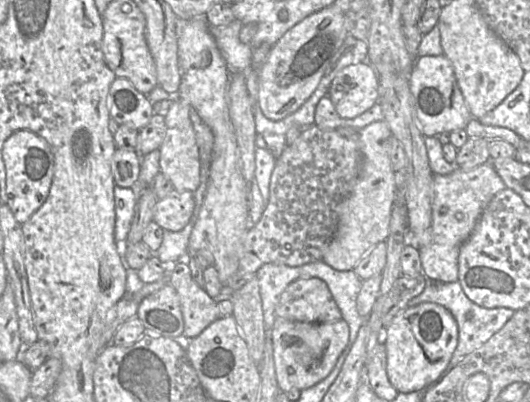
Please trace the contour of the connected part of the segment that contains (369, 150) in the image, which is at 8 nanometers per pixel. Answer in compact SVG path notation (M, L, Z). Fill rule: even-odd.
M385 120L369 124L362 129L338 128L347 137L357 139L363 156L360 176L351 194L338 205L338 226L322 262L338 271L353 271L358 262L389 235L391 213L396 204L397 185L390 159L389 139L392 131Z

